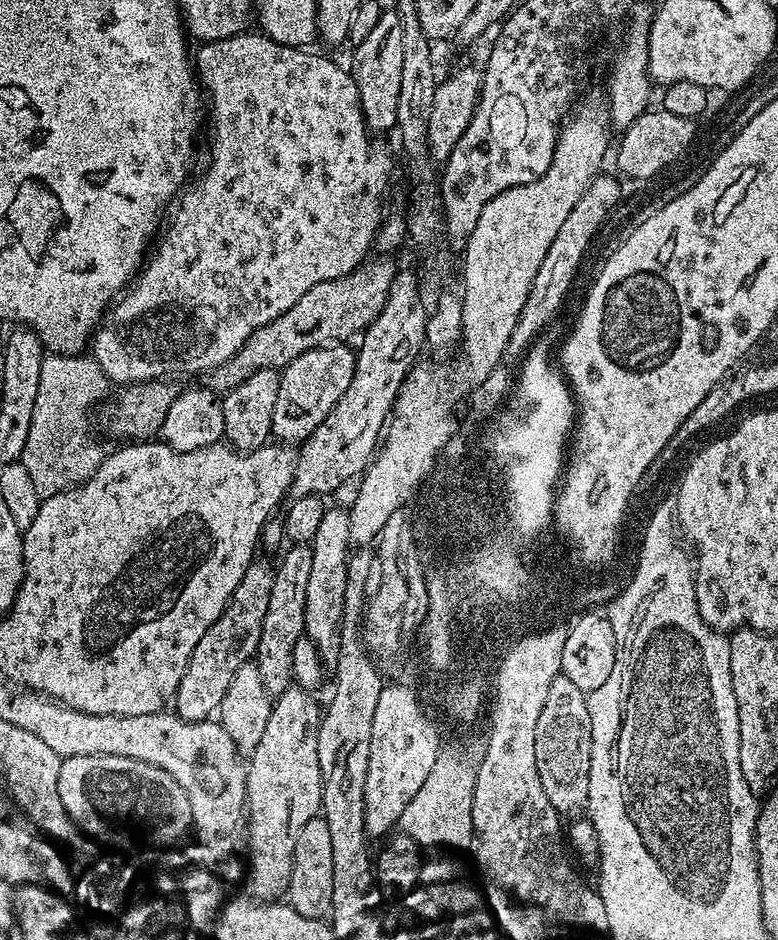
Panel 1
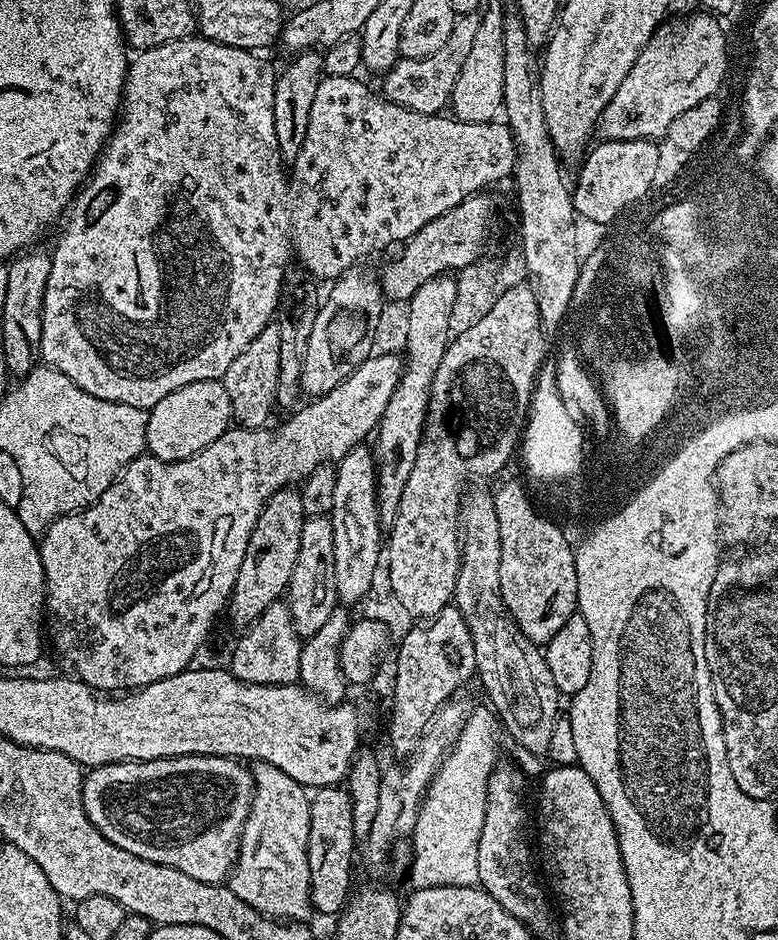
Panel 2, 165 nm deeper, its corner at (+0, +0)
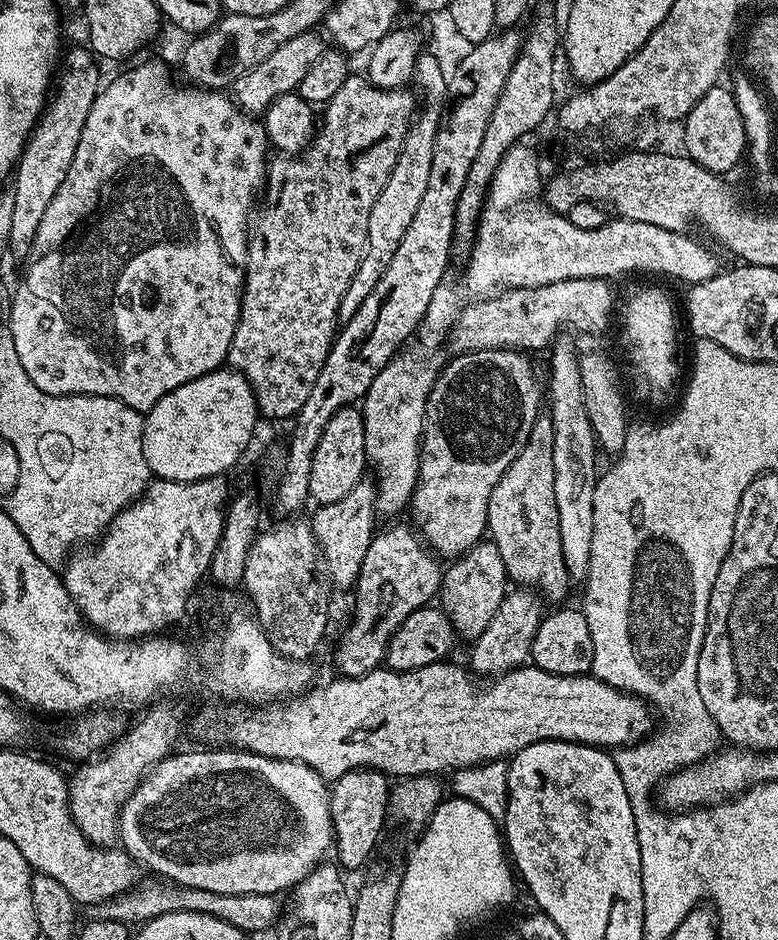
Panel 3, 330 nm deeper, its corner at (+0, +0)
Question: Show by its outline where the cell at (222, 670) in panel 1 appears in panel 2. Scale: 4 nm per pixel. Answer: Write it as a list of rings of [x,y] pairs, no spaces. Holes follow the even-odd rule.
[[[295,487],[278,490],[264,504],[262,514],[258,514],[258,522],[254,522],[242,566],[238,566],[238,578],[226,605],[226,616],[228,612],[237,629],[243,630],[253,624],[266,606],[277,603],[287,593],[290,574],[294,574],[294,562],[298,562],[298,545],[305,519],[302,498]]]

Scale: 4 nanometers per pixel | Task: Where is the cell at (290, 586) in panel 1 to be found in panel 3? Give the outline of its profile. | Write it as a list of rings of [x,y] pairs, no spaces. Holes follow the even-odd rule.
[[[361,482],[354,486],[354,490],[350,490],[350,494],[346,494],[346,498],[338,498],[338,502],[319,505],[315,510],[317,512],[310,516],[310,523],[316,539],[316,547],[322,557],[322,568],[326,573],[327,583],[333,589],[335,587],[351,589],[355,585],[362,566],[362,558],[366,558],[366,550],[370,550],[370,542],[378,526],[373,520],[378,516],[375,487],[371,483]]]

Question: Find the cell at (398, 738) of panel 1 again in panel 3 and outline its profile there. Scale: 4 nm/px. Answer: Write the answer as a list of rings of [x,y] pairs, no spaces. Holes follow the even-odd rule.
[[[488,538],[455,557],[449,564],[452,565],[443,569],[440,578],[438,604],[452,624],[455,635],[465,636],[468,642],[472,642],[482,634],[482,630],[486,630],[486,626],[490,626],[490,618],[498,614],[498,606],[502,606],[504,594],[510,588],[508,571],[502,562],[502,554],[498,554],[498,546]]]

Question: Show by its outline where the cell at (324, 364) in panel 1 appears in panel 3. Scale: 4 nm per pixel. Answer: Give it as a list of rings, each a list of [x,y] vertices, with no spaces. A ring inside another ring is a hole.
[[[428,50],[421,51],[420,57],[416,60],[414,84],[415,87],[420,87],[418,96],[422,101],[422,107],[415,113],[412,125],[408,127],[408,133],[400,147],[394,170],[390,174],[386,186],[382,186],[382,194],[378,194],[378,202],[374,202],[374,206],[370,210],[370,222],[366,230],[368,245],[364,251],[364,257],[354,278],[350,278],[350,286],[346,286],[346,294],[342,294],[339,319],[344,322],[356,313],[358,306],[362,306],[362,302],[368,297],[370,290],[374,290],[374,286],[378,286],[378,278],[382,278],[382,274],[386,274],[386,266],[390,266],[390,258],[394,258],[394,250],[398,250],[398,242],[402,242],[402,234],[406,234],[406,226],[410,226],[410,221],[413,220],[414,214],[418,210],[418,202],[422,202],[422,194],[426,194],[426,182],[430,178],[430,162],[434,162],[434,138],[438,134],[440,116],[444,113],[448,100],[448,77],[442,74],[437,59]]]

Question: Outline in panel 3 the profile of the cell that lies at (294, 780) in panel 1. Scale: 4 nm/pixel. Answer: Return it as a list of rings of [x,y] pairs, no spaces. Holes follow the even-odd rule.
[[[396,524],[385,532],[377,531],[370,542],[370,550],[366,550],[366,558],[362,558],[354,585],[356,605],[352,608],[352,621],[336,644],[336,668],[341,677],[361,676],[381,667],[388,643],[398,627],[403,626],[412,611],[431,605],[440,591],[441,561],[405,524]]]

